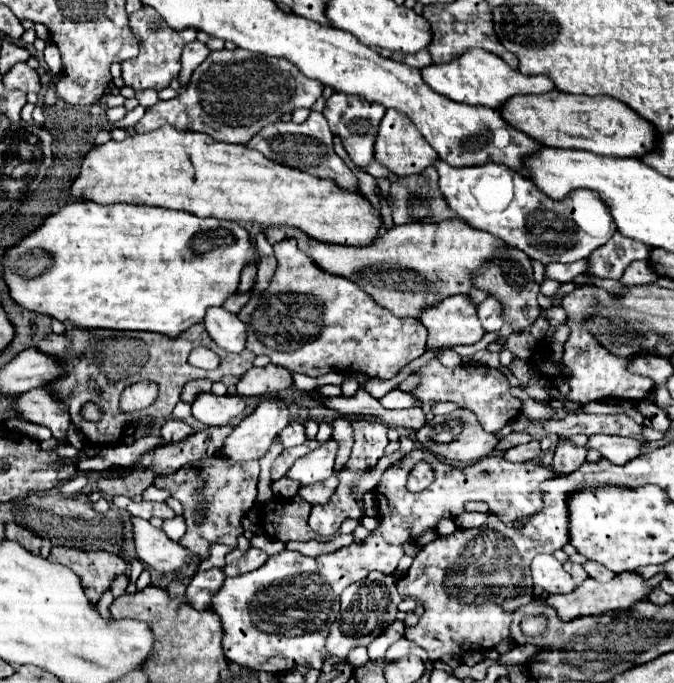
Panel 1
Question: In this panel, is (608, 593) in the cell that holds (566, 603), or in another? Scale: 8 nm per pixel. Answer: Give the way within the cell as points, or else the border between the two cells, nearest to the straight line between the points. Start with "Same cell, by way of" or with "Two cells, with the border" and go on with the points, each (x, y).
Same cell, by way of (587, 601)

